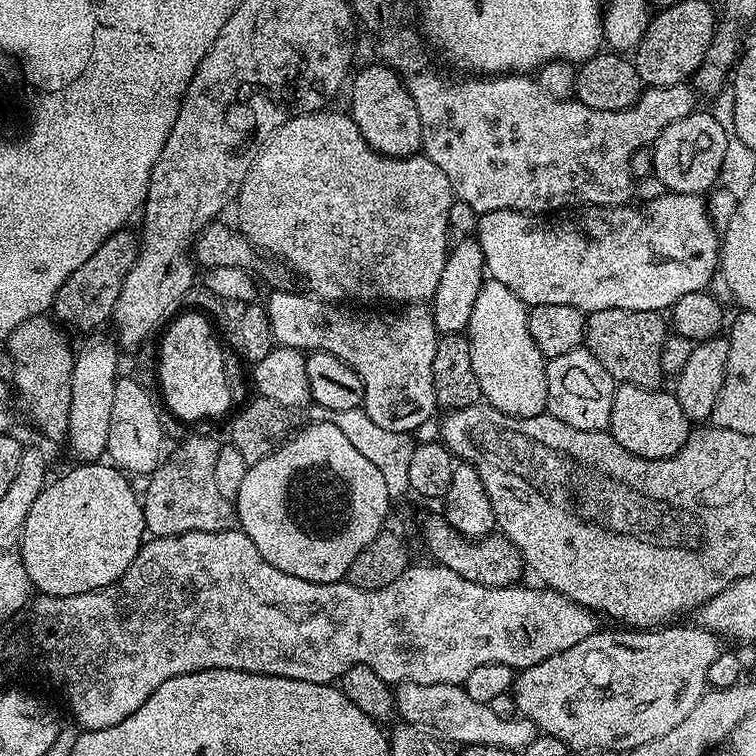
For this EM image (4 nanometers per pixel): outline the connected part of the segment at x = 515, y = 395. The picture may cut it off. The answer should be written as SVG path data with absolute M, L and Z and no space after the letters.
M488 278L478 294L478 302L474 302L474 314L470 314L470 322L466 335L470 342L470 362L474 362L474 374L478 378L480 395L492 407L502 410L507 416L518 418L534 418L545 415L548 407L548 391L546 390L546 358L538 350L534 338L530 338L528 325L529 305L524 304L518 294L506 290L502 282Z

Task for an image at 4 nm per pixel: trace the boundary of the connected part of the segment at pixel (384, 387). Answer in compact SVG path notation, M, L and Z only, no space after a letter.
M296 291L267 293L272 339L277 345L298 348L305 354L334 354L334 358L349 364L362 378L363 410L382 430L412 434L422 422L437 415L432 371L438 333L431 307L423 308L423 303L412 302L381 316L359 316L348 309L351 307Z

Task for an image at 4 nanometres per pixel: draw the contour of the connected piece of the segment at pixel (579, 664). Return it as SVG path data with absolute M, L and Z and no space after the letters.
M661 626L655 630L623 630L604 632L597 630L590 638L582 638L578 646L562 650L534 666L523 669L515 677L510 689L516 698L516 711L536 723L543 735L566 742L569 750L582 754L586 750L606 750L631 753L642 742L654 742L669 730L674 730L694 706L709 691L708 675L714 658L722 651L721 637L705 628L676 628Z

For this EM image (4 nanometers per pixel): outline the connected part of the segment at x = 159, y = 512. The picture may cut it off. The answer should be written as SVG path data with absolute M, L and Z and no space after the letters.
M192 436L184 440L176 448L172 457L165 459L155 472L147 477L148 489L142 492L144 505L144 527L153 537L177 536L194 530L207 532L225 532L233 527L236 520L236 509L233 501L222 498L222 493L216 489L214 479L214 462L218 458L220 444L208 436Z

